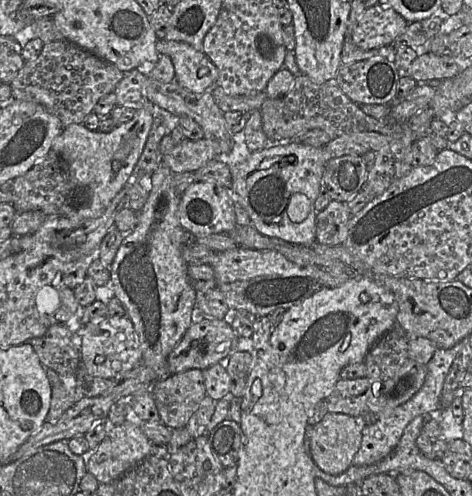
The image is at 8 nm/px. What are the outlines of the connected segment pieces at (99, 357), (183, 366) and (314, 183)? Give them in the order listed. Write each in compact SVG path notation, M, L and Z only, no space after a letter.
M106 315L92 319L86 326L82 325L80 360L91 375L112 380L119 380L133 368L142 365L139 336L131 320L126 315Z
M204 318L192 323L179 343L170 352L167 358L169 374L189 369L205 370L217 363L224 363L237 351L238 336L230 324L224 319Z
M287 144L255 150L240 165L230 168L231 192L246 210L251 225L262 235L298 245L316 241L315 202L322 192L326 163L323 147Z

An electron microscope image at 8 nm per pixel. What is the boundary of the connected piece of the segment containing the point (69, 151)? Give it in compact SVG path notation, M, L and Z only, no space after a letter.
M149 107L138 109L131 120L109 132L90 130L84 124L65 127L55 138L52 151L66 165L76 182L76 198L71 201L72 217L97 219L132 174L153 123Z

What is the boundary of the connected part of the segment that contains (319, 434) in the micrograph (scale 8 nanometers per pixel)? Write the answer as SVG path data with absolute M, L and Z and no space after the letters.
M327 413L313 427L310 448L313 461L325 473L338 475L351 465L362 441L362 417Z

